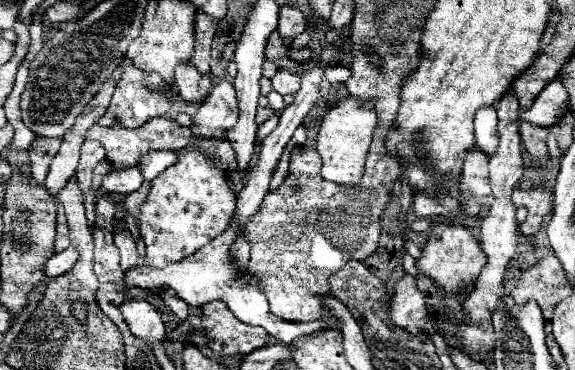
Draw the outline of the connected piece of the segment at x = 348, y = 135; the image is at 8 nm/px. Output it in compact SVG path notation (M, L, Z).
M356 98L338 100L338 104L322 118L318 130L316 150L322 158L322 178L340 186L356 186L364 172L364 160L368 146L372 142L372 132L376 126L374 104L358 102Z

